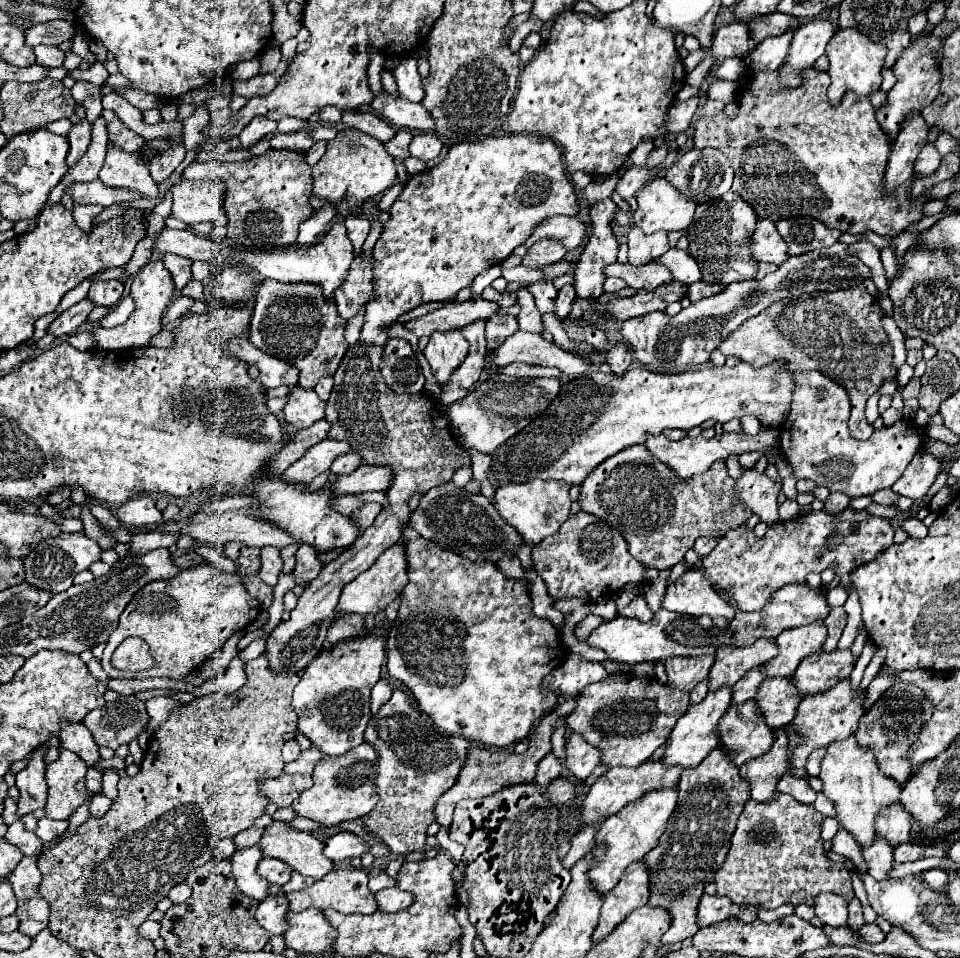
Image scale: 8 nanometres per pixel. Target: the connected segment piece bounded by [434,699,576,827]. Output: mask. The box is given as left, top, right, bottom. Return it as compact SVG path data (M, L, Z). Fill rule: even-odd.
M564 699L562 703L558 703L554 707L552 713L546 713L542 719L540 719L540 725L532 731L530 735L530 747L522 753L522 755L510 755L506 757L506 751L492 751L492 749L482 749L482 747L474 747L464 763L464 769L460 771L460 777L456 781L456 785L452 789L448 789L438 801L436 801L436 807L434 807L434 813L436 813L436 821L442 825L442 827L448 827L450 821L452 821L452 813L458 805L458 801L462 799L478 799L478 797L486 797L486 795L492 795L496 791L500 791L504 785L516 785L516 783L528 783L534 779L536 775L536 765L538 761L550 751L550 737L554 733L554 727L560 719L566 719L572 711L576 709L576 699Z

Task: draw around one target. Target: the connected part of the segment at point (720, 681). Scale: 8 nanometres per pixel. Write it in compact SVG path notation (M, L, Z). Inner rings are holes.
M762 637L750 647L732 647L732 645L720 645L716 649L716 661L710 669L710 691L720 689L722 685L732 687L736 681L740 681L752 667L762 665L776 657L778 645L776 639Z

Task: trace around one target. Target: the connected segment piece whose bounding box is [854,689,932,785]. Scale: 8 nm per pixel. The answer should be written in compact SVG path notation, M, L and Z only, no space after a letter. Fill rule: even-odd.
M888 689L870 707L870 711L860 719L860 727L854 733L854 737L858 739L860 745L874 749L880 771L884 775L896 779L902 785L912 773L912 765L908 765L908 761L904 761L904 757L908 757L908 745L912 745L912 737L916 737L916 733L920 733L920 729L924 727L924 721L928 721L930 715L932 715L932 705L930 705L928 697L924 697L924 693L908 695L900 689L898 691Z

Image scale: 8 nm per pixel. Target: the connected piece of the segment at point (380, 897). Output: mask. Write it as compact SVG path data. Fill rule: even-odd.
M398 887L382 889L374 897L376 897L376 903L378 903L378 911L388 911L388 913L402 911L412 903L412 893L400 891Z

